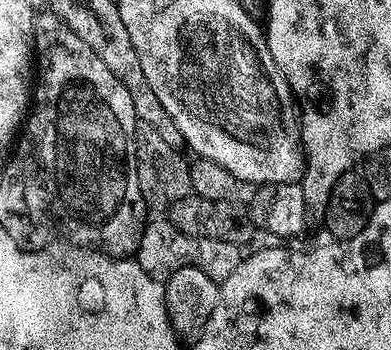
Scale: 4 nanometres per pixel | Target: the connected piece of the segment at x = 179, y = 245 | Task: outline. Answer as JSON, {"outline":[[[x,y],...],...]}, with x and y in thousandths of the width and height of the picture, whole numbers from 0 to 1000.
{"outline":[[[432,629],[417,634],[376,631],[373,651],[363,663],[363,683],[348,717],[348,743],[379,789],[407,800],[422,800],[440,789],[460,766],[512,766],[512,777],[532,777],[542,800],[568,809],[604,777],[624,734],[621,706],[604,691],[583,686],[532,686],[529,680],[504,680],[481,674],[445,649],[445,637]]]}

